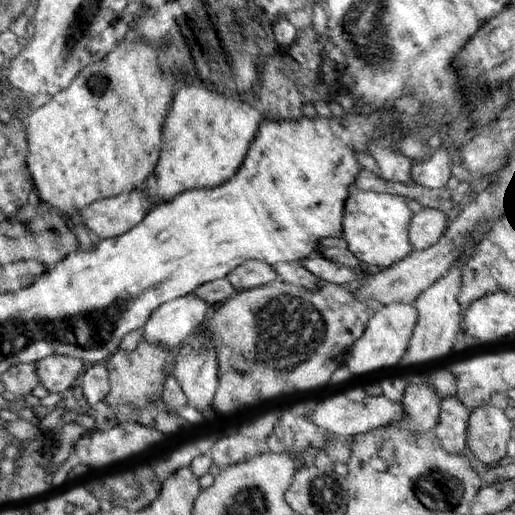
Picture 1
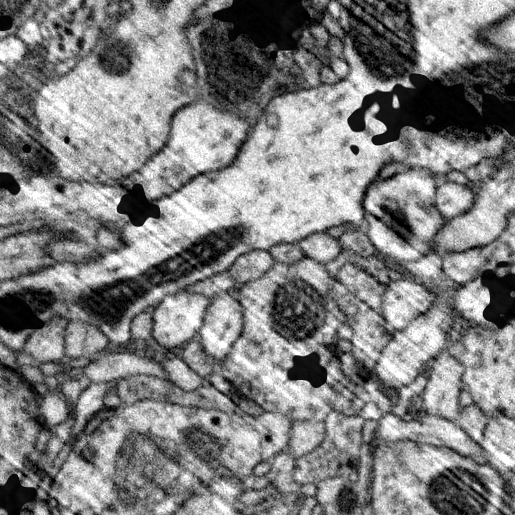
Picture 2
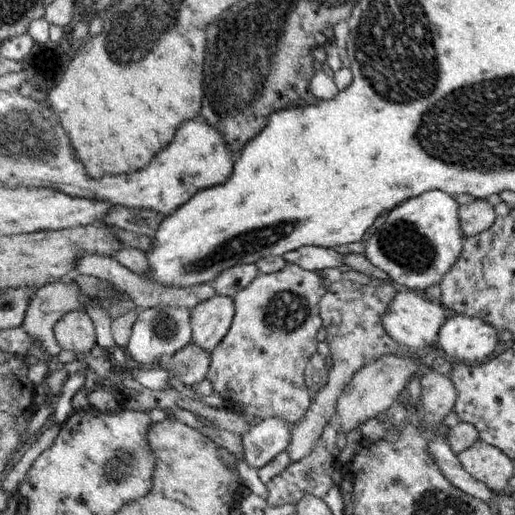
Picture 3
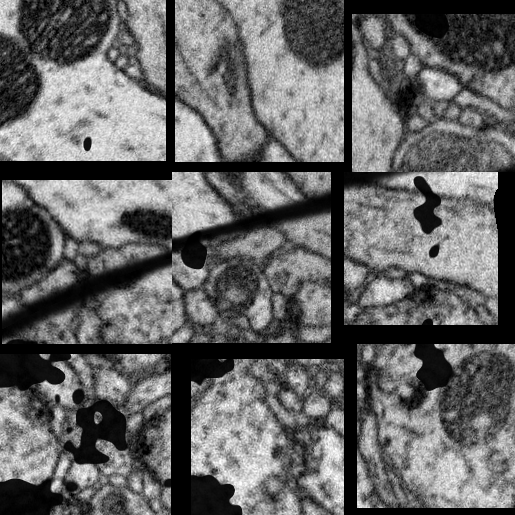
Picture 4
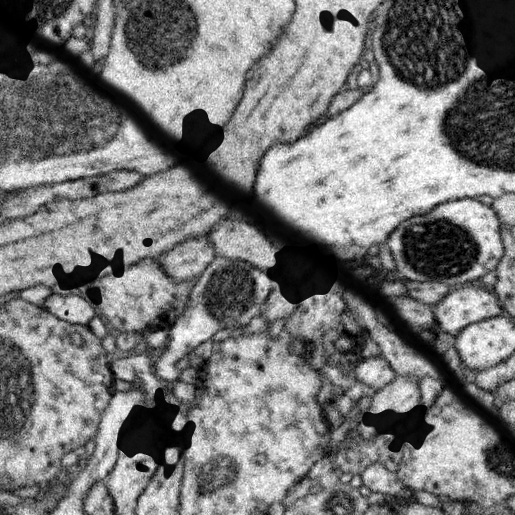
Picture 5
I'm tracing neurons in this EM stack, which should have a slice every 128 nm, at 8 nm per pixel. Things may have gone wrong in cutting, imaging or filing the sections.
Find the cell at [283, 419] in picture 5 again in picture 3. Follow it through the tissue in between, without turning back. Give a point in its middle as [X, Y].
[197, 490]

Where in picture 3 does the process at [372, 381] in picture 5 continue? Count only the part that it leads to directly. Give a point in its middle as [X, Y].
[267, 440]

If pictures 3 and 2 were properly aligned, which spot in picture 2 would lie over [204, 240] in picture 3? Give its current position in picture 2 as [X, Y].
[211, 229]

